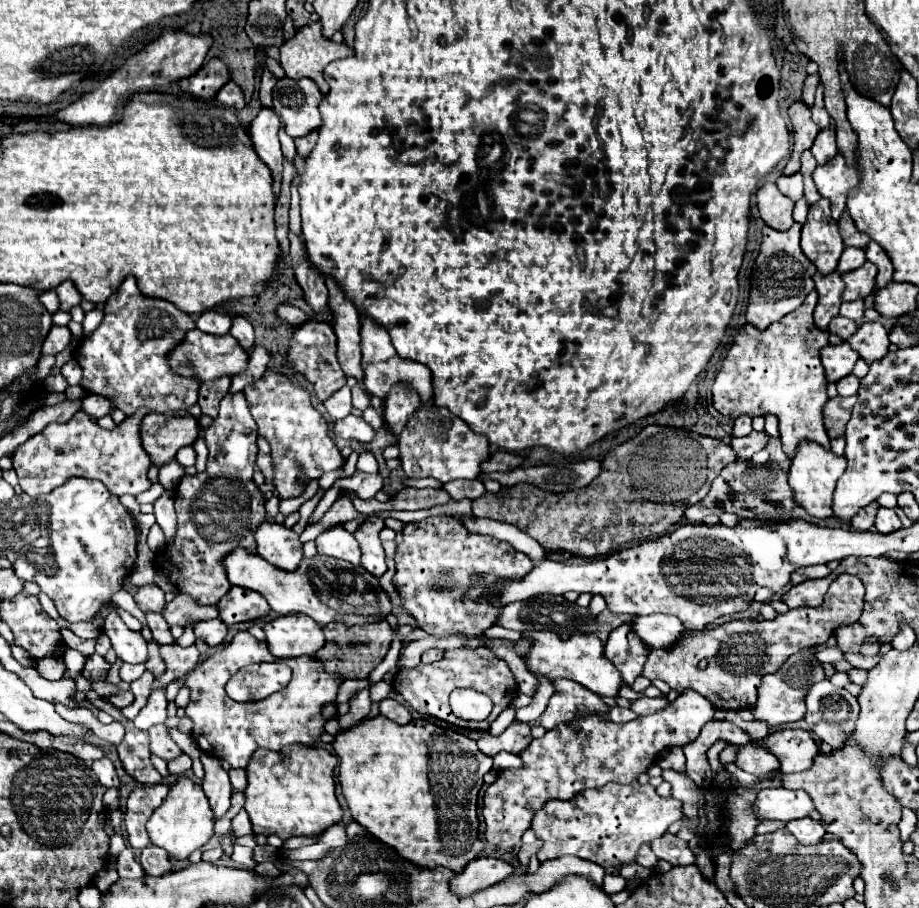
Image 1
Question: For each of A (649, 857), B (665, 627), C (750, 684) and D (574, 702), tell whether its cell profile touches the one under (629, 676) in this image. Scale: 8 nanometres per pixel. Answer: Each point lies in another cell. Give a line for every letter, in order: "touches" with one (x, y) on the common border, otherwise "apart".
A: apart
B: touches (637, 635)
C: touches (645, 660)
D: apart

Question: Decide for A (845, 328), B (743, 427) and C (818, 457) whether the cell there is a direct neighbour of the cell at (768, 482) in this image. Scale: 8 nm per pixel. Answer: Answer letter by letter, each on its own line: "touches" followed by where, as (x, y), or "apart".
A: apart
B: apart
C: touches (792, 489)

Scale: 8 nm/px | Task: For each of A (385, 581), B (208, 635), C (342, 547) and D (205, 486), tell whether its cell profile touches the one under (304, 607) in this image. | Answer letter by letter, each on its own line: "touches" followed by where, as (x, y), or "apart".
A: touches (380, 584)
B: apart
C: touches (339, 559)
D: touches (226, 555)

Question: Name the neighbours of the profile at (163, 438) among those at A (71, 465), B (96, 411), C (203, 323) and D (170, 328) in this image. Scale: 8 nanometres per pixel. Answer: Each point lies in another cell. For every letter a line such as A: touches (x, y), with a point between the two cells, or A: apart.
A: touches (141, 440)
B: apart
C: apart
D: touches (166, 411)

